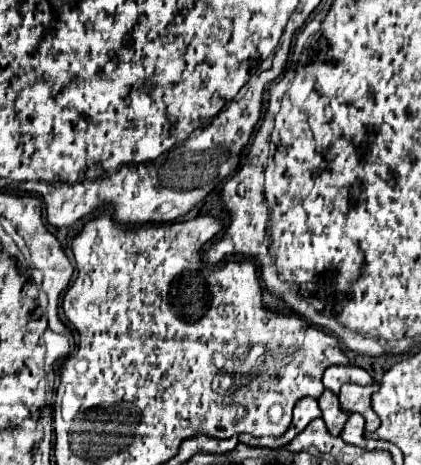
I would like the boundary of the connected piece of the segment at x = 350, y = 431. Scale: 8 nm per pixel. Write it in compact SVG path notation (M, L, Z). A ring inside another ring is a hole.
M350 415L344 429L342 429L342 435L340 435L346 443L350 445L356 445L356 447L368 447L368 439L364 439L364 421L362 421L362 415Z

